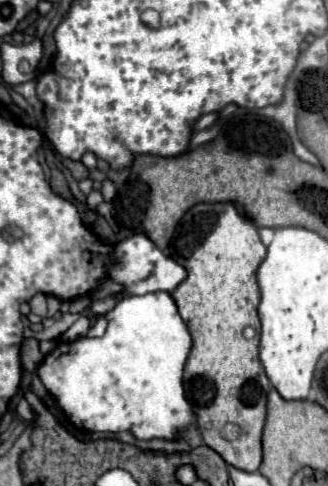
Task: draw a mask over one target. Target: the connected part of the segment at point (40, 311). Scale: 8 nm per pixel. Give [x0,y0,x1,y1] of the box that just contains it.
[29,293,47,317]

